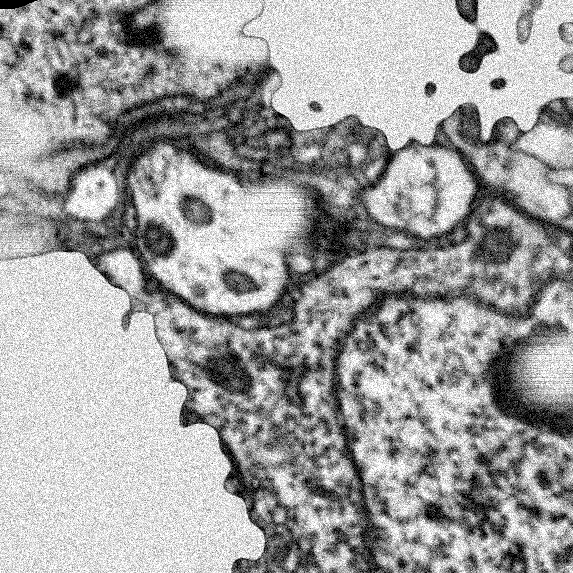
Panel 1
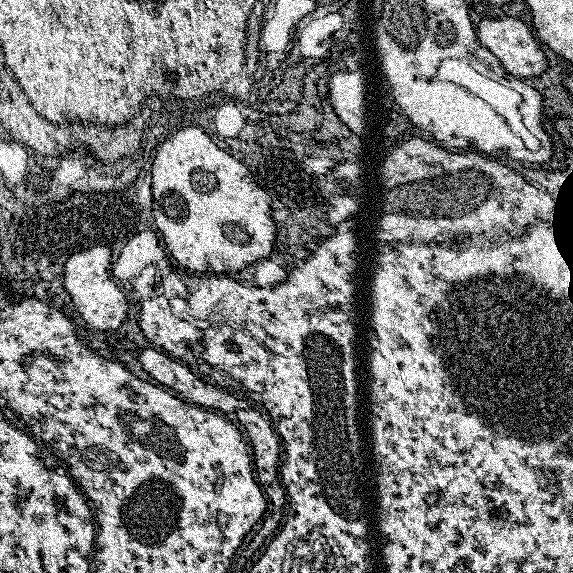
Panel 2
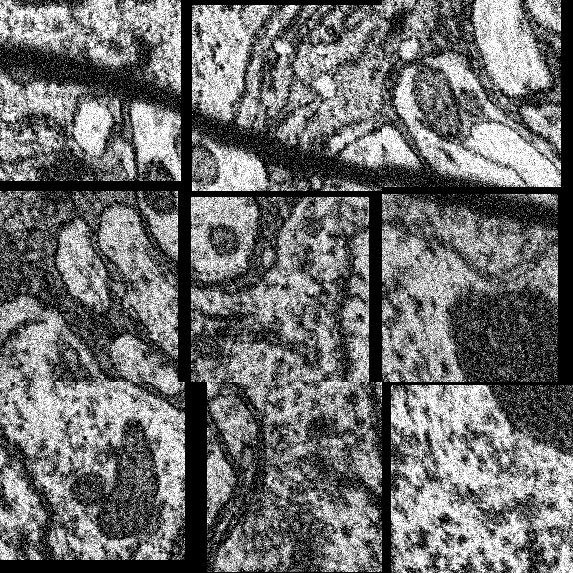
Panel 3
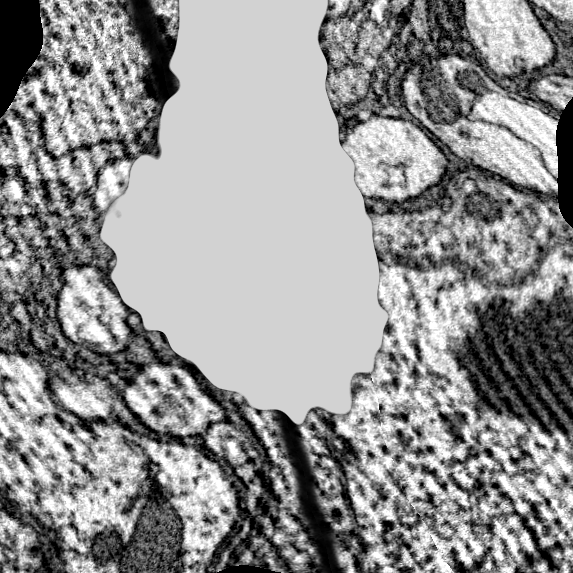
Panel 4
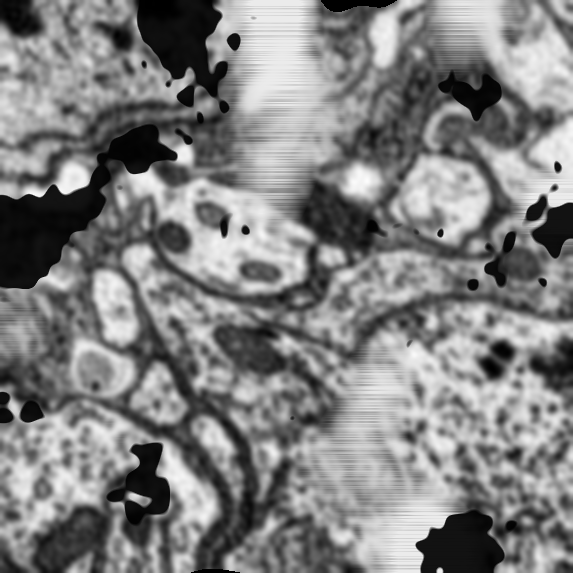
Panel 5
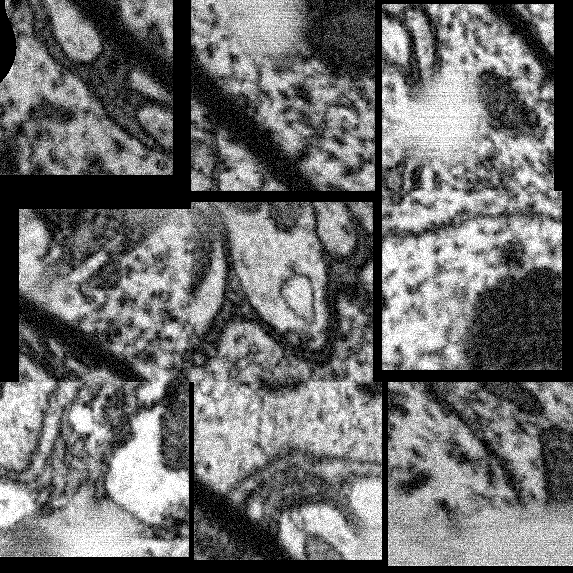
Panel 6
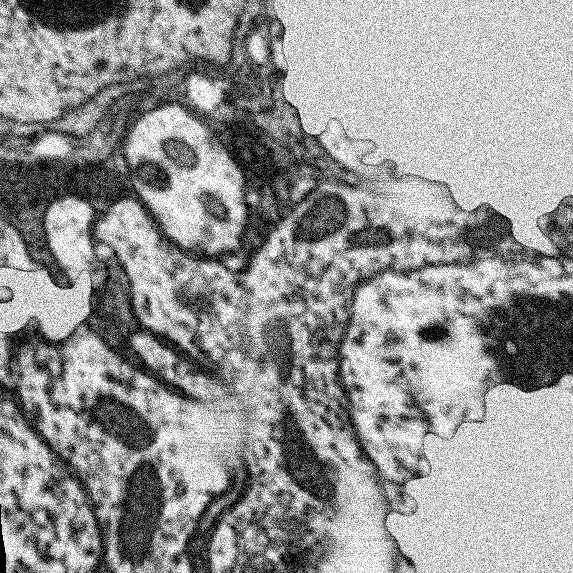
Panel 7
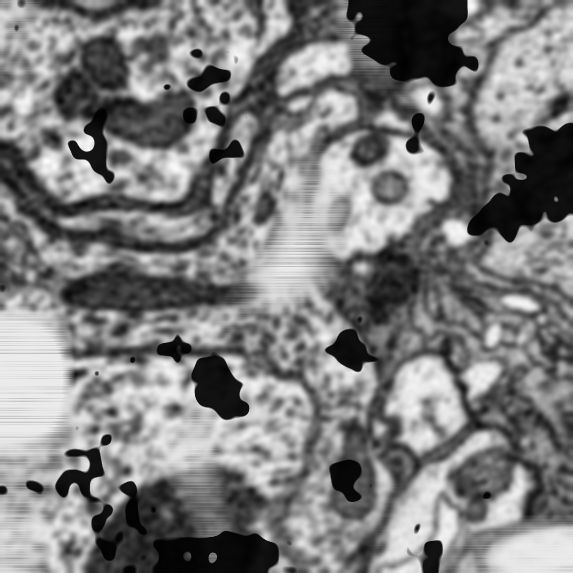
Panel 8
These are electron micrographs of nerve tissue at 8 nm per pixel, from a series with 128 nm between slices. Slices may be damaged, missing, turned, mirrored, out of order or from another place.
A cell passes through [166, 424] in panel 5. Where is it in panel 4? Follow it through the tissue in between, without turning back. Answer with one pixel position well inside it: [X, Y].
[162, 397]

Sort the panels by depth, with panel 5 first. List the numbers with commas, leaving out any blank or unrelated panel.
5, 1, 4, 3, 8, 2, 7, 6

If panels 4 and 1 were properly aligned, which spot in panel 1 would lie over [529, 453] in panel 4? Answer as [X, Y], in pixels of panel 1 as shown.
[541, 463]

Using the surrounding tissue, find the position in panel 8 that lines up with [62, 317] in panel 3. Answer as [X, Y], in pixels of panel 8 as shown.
[259, 52]

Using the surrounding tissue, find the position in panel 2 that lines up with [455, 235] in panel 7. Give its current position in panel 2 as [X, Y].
[422, 198]

